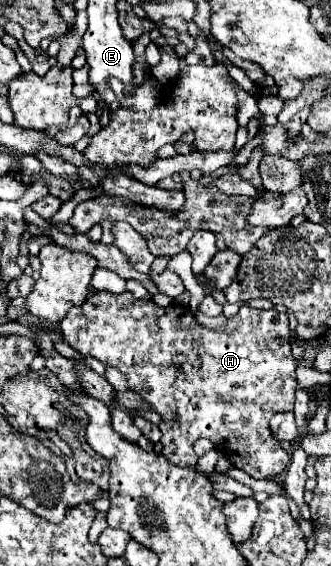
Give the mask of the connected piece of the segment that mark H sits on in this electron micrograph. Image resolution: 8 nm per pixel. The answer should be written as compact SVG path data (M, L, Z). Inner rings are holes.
M92 293L82 307L72 307L66 319L60 323L64 341L80 351L82 355L92 355L104 363L104 367L116 367L128 381L128 387L138 393L144 401L152 405L156 413L162 415L162 455L178 467L194 467L198 455L192 445L200 437L208 437L214 447L224 453L234 467L246 471L254 479L270 479L280 475L290 461L290 455L280 447L278 439L270 433L270 419L280 411L294 409L296 391L296 361L290 353L290 329L288 315L276 309L262 311L252 307L240 307L240 311L228 319L226 327L220 331L210 331L202 327L188 307L172 303L162 309L156 307L150 297L134 299L132 293ZM210 357L210 369L196 367L196 359Z

